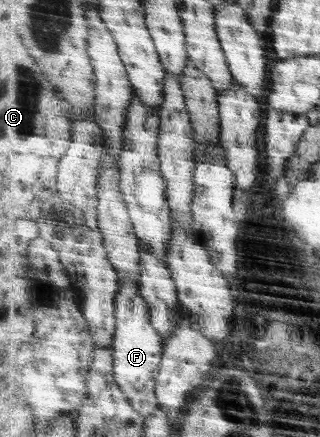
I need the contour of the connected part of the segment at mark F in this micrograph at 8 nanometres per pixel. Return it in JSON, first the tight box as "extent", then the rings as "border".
{"extent":[113,273,166,417],"border":[[[119,273],[120,291],[117,295],[117,332],[113,350],[115,351],[114,377],[130,403],[136,403],[136,409],[150,417],[161,407],[158,401],[157,387],[159,375],[163,370],[163,357],[166,350],[163,336],[152,323],[151,304],[143,296],[138,279]]]}

